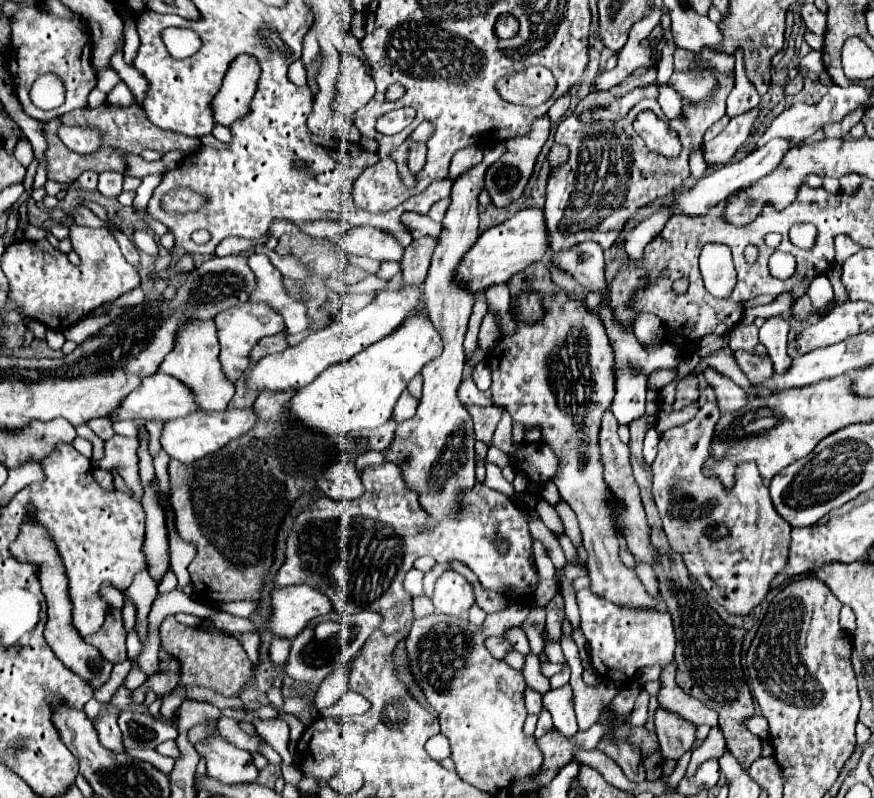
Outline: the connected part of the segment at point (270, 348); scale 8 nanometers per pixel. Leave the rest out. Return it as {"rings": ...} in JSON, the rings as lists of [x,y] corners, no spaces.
{"rings":[[[277,333],[277,335],[271,335],[271,337],[265,337],[257,343],[257,347],[253,349],[251,353],[251,359],[257,361],[261,357],[267,357],[269,353],[277,353],[281,349],[285,349],[287,343],[285,343],[285,333]]]}

